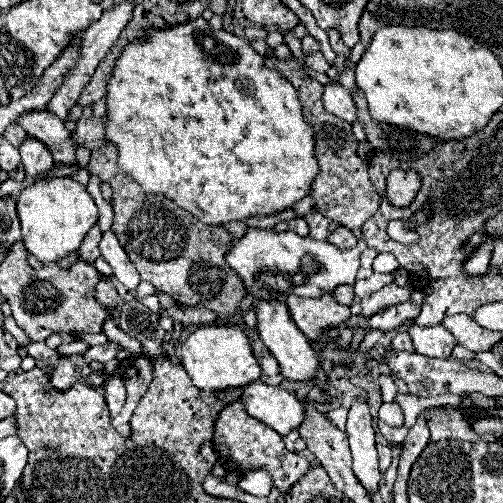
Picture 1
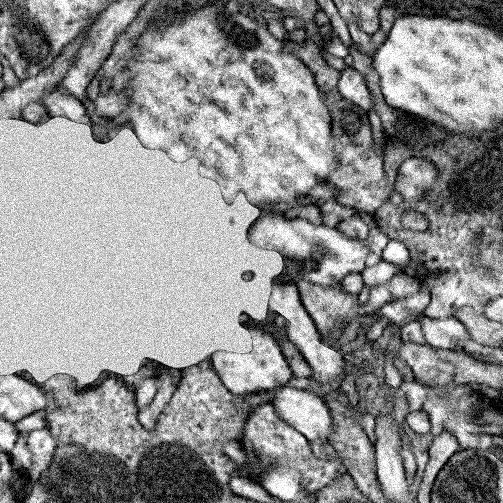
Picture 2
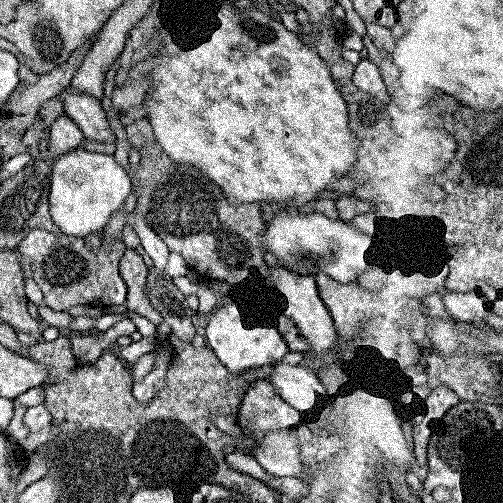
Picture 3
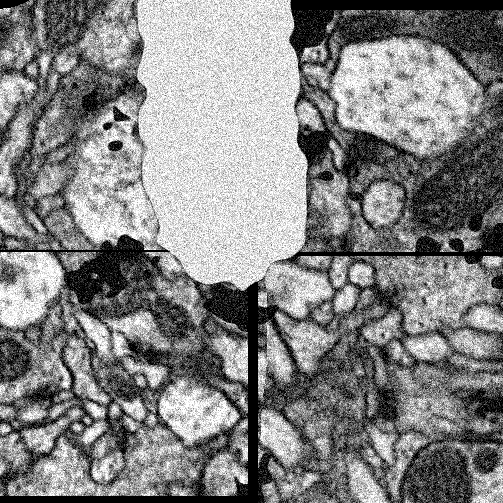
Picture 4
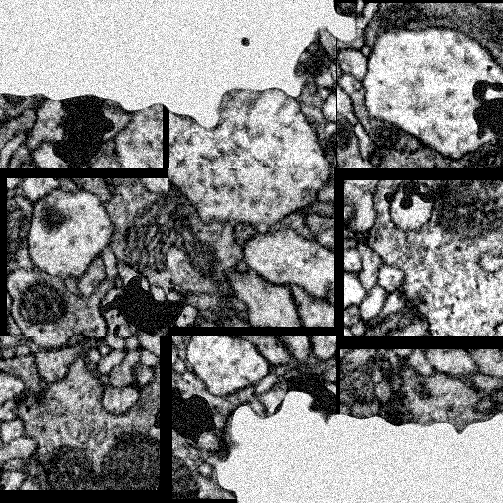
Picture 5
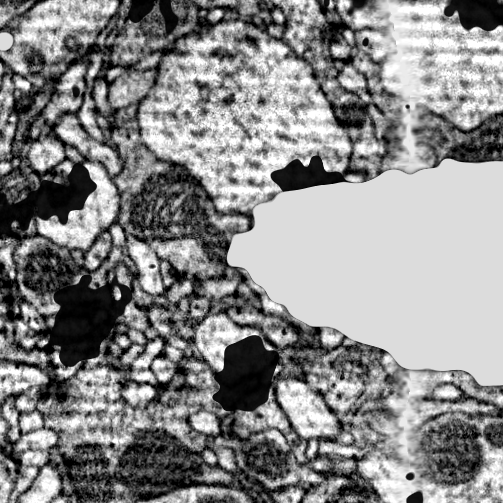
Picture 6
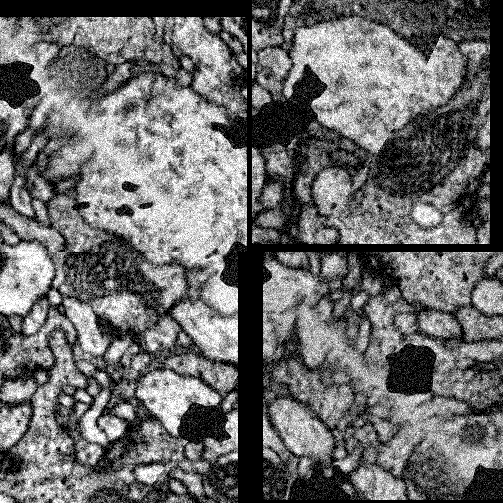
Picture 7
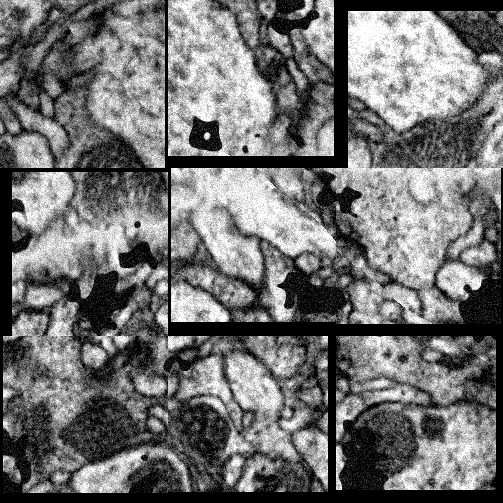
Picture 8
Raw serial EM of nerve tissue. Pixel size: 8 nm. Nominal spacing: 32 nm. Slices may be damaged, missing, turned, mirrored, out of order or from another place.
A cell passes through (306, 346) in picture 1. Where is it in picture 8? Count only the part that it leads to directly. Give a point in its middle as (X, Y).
(238, 255)

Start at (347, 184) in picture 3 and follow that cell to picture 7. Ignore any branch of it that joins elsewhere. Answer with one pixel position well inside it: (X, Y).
(272, 195)

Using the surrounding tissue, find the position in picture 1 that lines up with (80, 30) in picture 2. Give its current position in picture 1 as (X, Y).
(62, 53)

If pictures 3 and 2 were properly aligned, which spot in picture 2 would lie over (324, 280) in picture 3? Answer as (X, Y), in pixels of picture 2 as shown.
(307, 286)

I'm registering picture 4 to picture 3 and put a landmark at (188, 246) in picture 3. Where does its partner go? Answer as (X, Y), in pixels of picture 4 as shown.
(128, 325)

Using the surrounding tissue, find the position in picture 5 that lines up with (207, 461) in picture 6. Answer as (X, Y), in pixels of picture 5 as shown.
(200, 475)

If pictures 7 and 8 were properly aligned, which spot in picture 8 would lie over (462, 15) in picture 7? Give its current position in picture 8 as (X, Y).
(483, 25)

